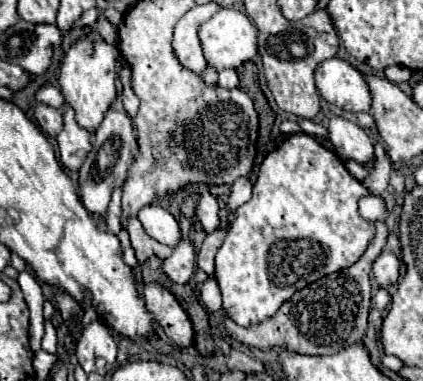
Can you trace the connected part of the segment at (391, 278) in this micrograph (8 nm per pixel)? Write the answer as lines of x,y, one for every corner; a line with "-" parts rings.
383,250
379,258
373,262
373,276
379,288
391,288
399,280
399,260
395,254

